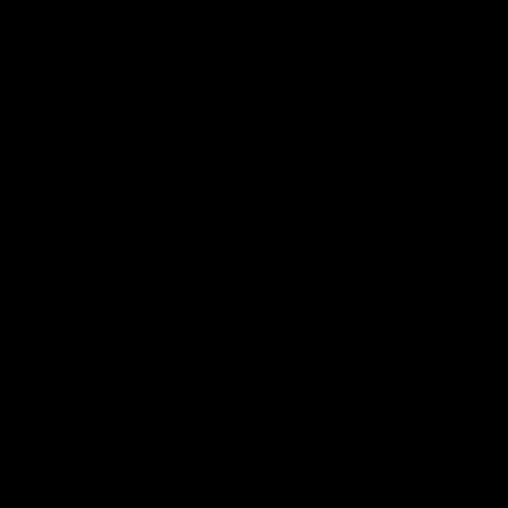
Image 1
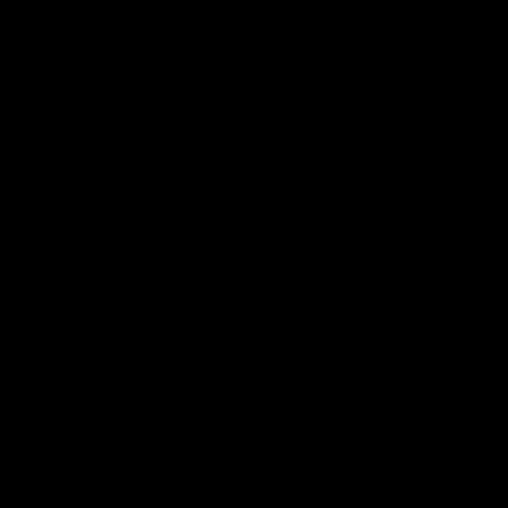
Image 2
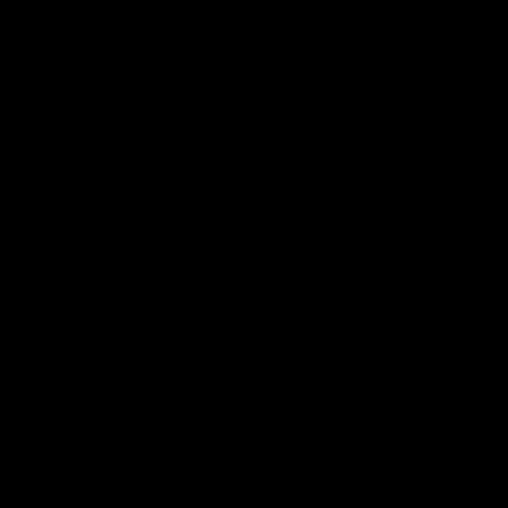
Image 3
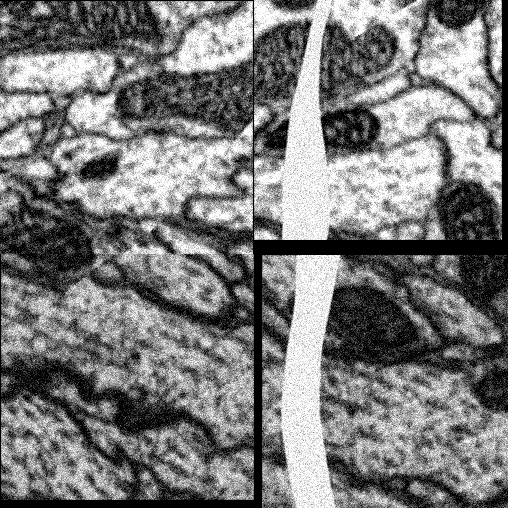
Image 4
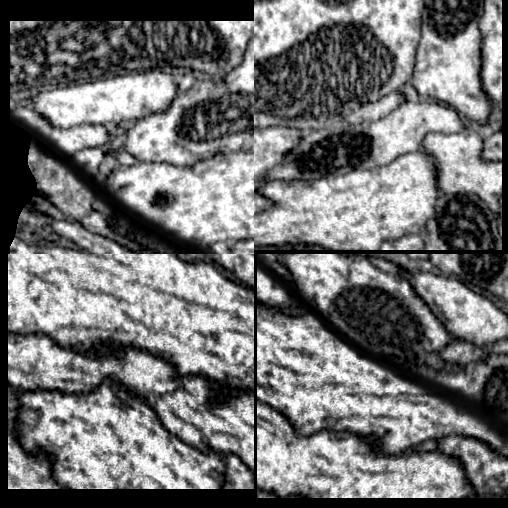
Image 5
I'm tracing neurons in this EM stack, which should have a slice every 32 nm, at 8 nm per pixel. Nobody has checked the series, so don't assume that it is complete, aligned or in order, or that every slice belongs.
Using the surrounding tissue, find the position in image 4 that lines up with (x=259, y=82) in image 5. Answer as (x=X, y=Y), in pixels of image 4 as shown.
(x=209, y=94)

